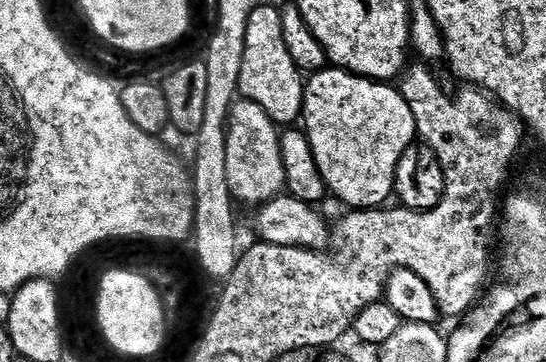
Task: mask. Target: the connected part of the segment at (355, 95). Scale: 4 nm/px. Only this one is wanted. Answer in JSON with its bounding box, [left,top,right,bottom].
[310,69,416,208]

